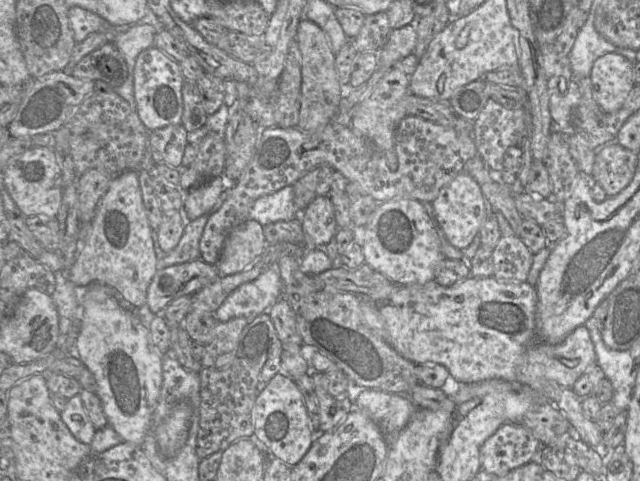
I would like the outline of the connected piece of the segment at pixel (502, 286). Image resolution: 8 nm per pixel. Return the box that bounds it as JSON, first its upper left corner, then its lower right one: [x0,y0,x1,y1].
[374,276,596,388]

